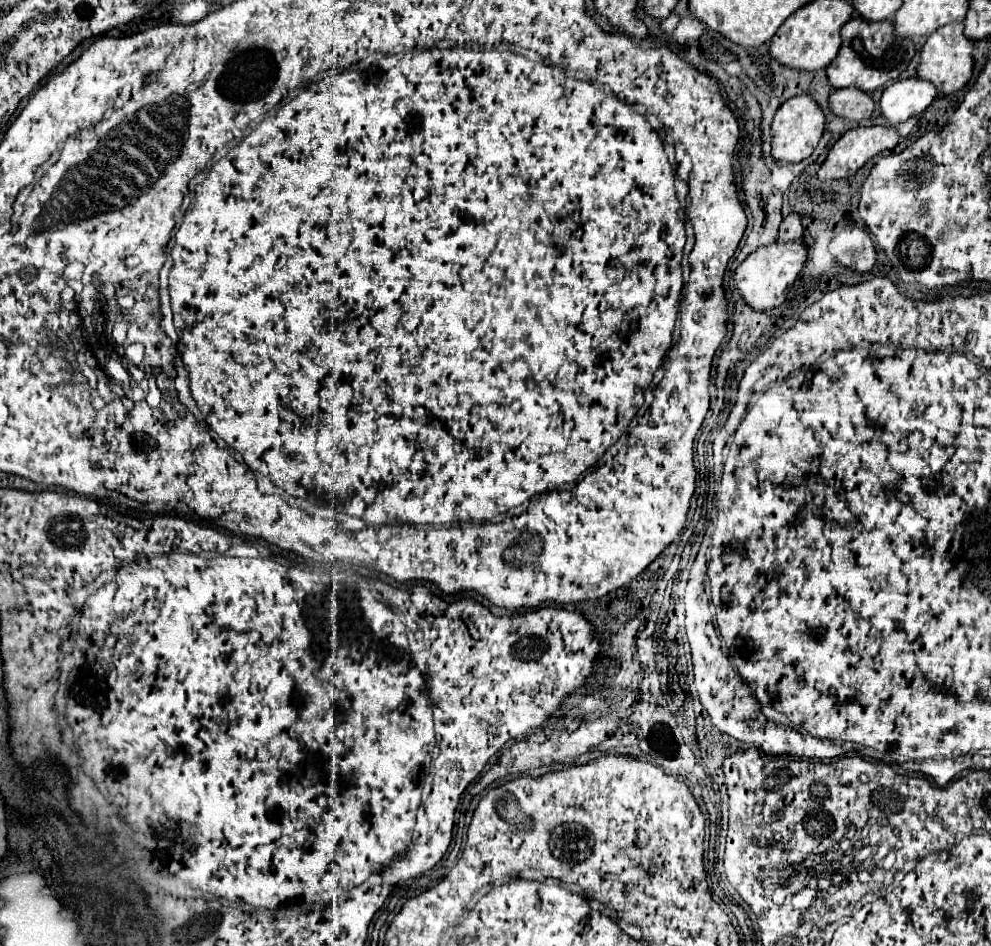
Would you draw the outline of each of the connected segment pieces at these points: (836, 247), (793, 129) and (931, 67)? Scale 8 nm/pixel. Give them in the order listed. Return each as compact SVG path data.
M847 227L841 231L831 241L831 253L841 265L857 273L871 271L876 263L876 250L871 235L859 227Z
M809 95L791 97L777 109L773 123L771 123L771 133L773 133L771 157L773 157L773 161L777 165L801 163L815 151L815 147L823 135L823 129L825 129L825 117L823 117L821 109L817 107L817 103Z
M949 23L939 27L927 37L927 43L921 49L921 63L917 67L917 77L931 81L941 95L953 95L965 87L973 73L973 45L963 35L961 23Z

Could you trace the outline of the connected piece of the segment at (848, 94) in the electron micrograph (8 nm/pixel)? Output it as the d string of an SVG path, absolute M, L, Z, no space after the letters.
M845 87L845 89L837 89L831 93L829 109L837 117L859 123L859 121L871 117L871 113L875 109L875 101L871 99L869 93L863 93L855 87Z

